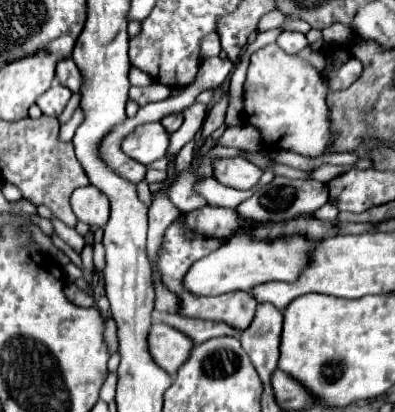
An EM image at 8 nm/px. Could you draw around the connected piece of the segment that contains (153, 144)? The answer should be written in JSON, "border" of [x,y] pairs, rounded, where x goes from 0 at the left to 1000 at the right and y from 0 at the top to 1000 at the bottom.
{"border":[[[365,299],[309,342],[309,367],[334,386],[349,386],[359,400],[375,400],[420,376],[425,347],[430,328],[405,299]]]}

